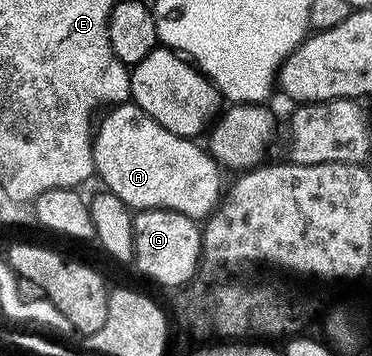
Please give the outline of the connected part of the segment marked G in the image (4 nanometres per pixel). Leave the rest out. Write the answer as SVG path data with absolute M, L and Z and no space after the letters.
M148 209L134 215L133 266L138 266L162 287L185 288L197 273L201 261L202 230L195 220L179 211Z

